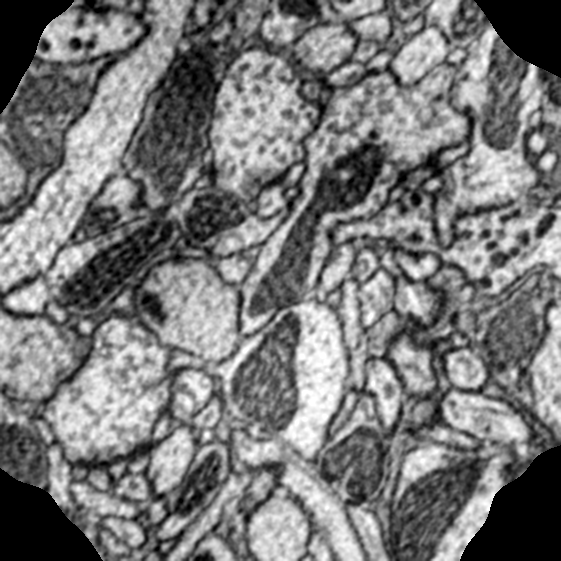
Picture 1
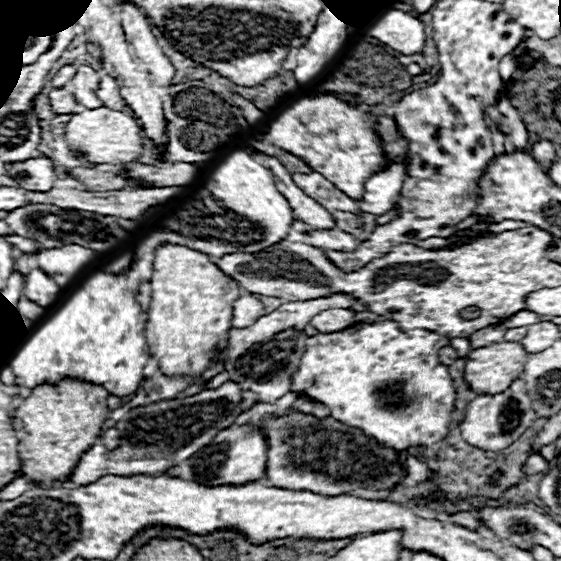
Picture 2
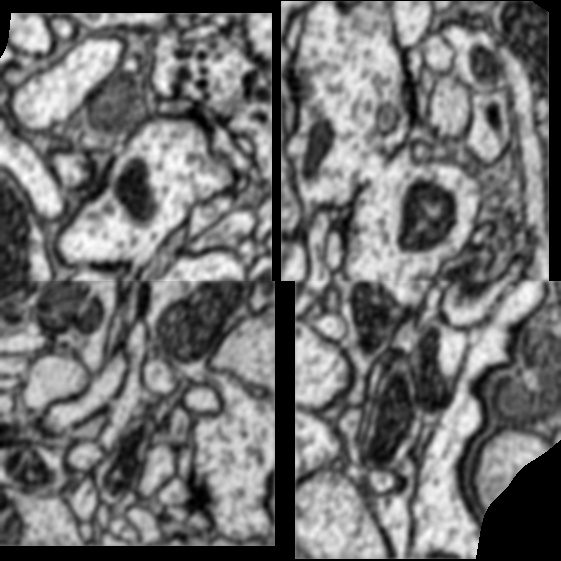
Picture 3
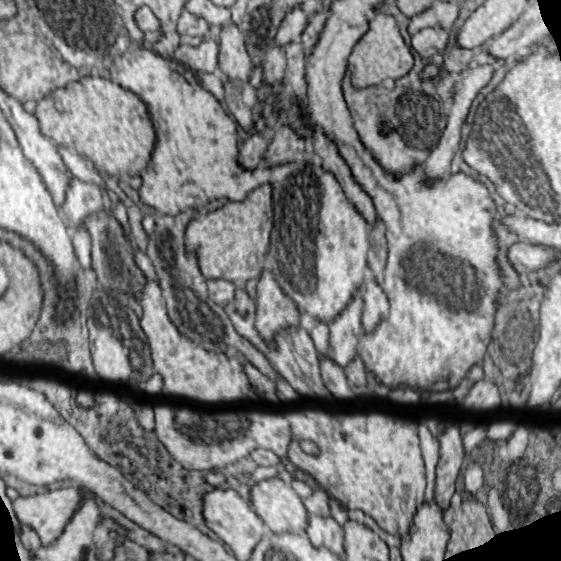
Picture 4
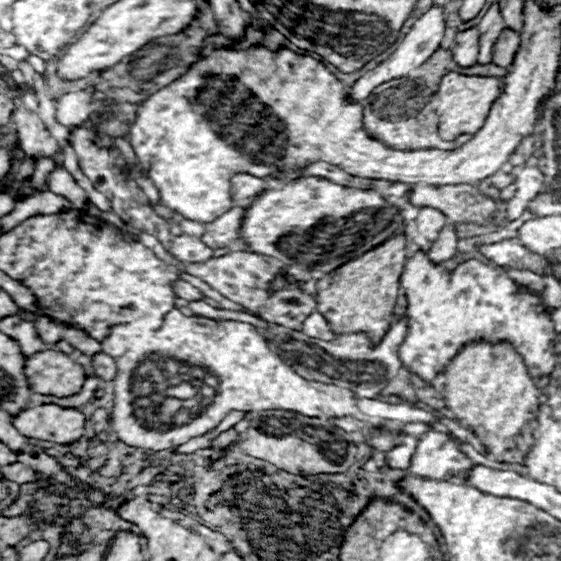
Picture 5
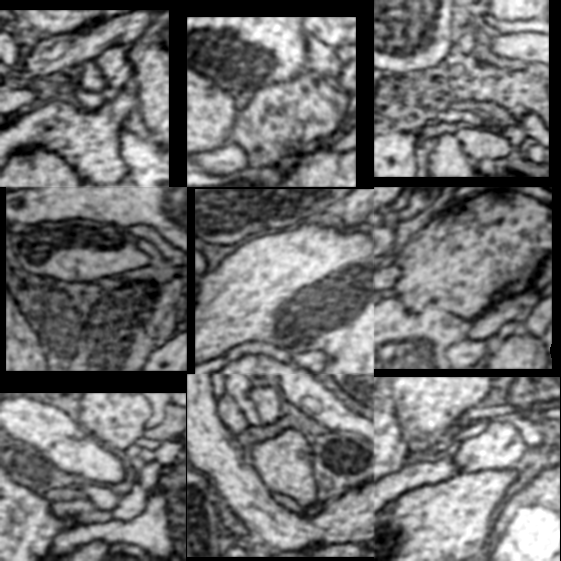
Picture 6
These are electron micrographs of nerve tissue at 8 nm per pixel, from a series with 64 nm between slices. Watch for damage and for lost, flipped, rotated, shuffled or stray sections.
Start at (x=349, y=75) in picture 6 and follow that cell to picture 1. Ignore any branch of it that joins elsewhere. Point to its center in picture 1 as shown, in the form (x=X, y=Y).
(x=334, y=270)

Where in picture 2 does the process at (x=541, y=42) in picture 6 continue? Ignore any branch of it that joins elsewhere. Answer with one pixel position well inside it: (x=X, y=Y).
(x=491, y=422)

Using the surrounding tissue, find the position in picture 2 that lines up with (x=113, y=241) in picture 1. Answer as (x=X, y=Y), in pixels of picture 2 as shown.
(x=194, y=442)

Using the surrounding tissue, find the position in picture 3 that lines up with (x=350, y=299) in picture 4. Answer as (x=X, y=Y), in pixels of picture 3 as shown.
(x=210, y=242)

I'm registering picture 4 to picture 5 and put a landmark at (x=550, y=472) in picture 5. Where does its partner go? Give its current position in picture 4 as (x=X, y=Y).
(x=24, y=80)

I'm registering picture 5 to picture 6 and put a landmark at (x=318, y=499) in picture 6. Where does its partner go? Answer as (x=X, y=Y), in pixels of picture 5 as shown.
(x=435, y=137)

